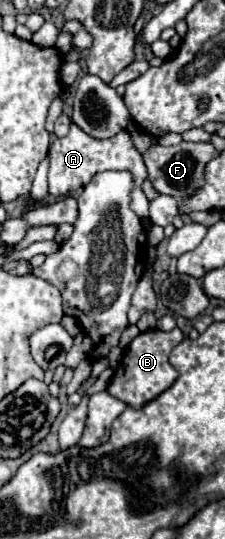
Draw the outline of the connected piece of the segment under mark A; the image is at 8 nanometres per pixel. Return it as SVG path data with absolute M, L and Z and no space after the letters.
M71 124L69 134L63 138L57 138L49 148L49 192L55 198L67 196L67 194L83 188L91 180L93 174L103 172L103 170L131 170L133 172L135 182L137 182L137 192L135 192L135 198L131 200L131 208L139 218L143 218L143 214L147 214L149 200L139 190L139 184L147 178L147 170L145 170L141 154L131 144L129 132L119 132L117 136L113 136L109 140L95 140L95 138L87 136L75 124Z

